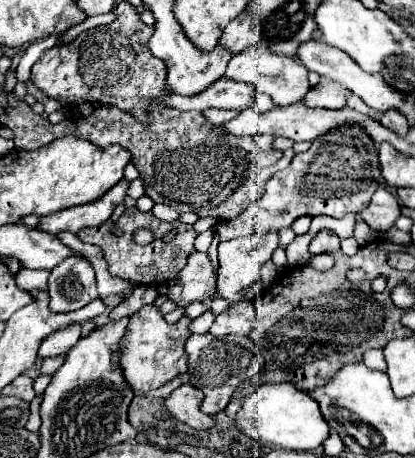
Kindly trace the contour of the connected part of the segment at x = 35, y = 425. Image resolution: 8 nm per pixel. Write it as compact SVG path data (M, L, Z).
M38 393L36 399L30 403L30 419L28 419L28 425L26 425L26 429L32 431L32 433L38 433L38 429L40 429L40 417L38 417L40 403L42 403L42 395Z

